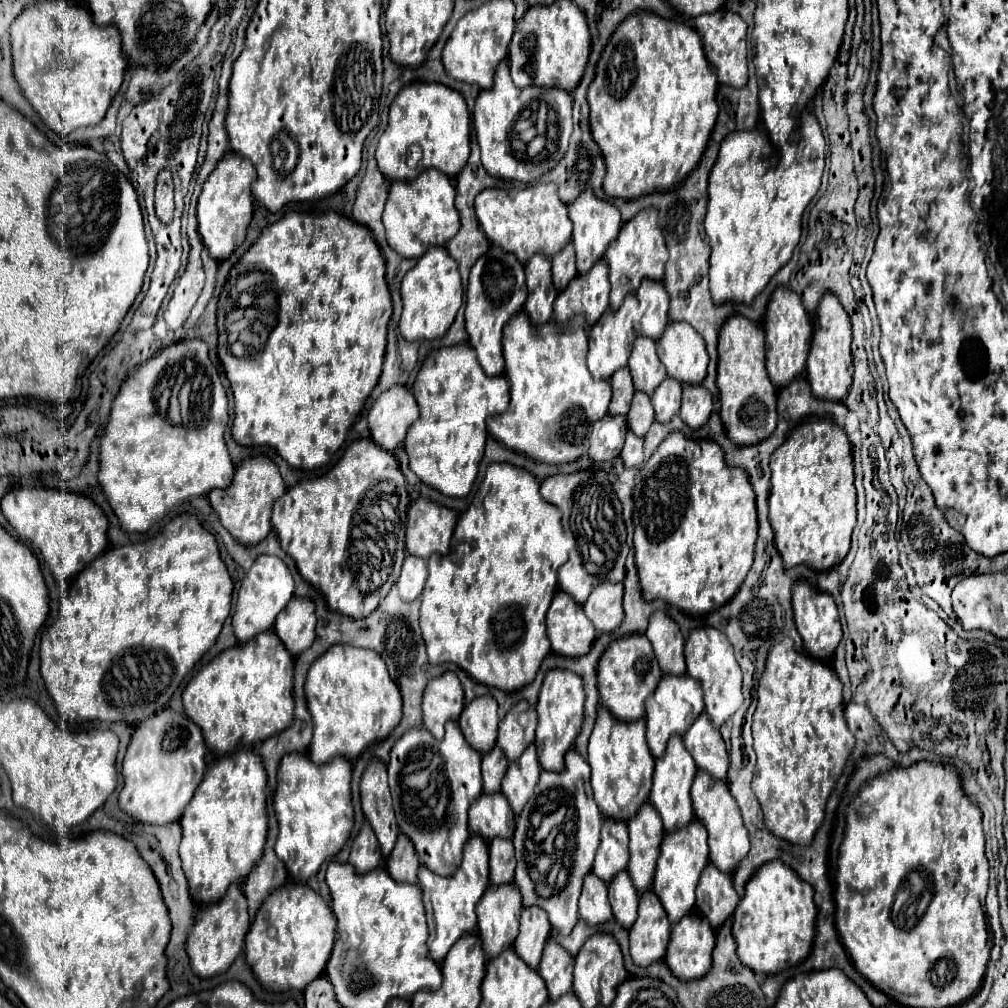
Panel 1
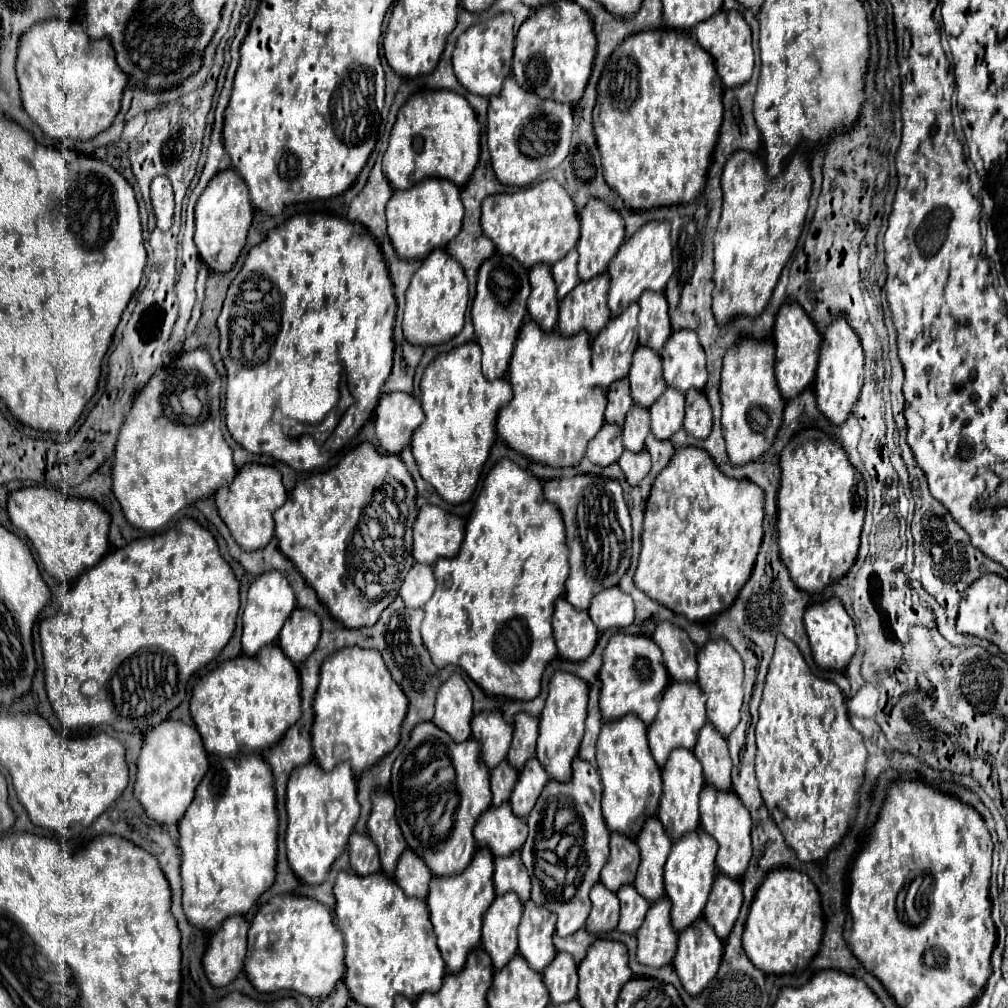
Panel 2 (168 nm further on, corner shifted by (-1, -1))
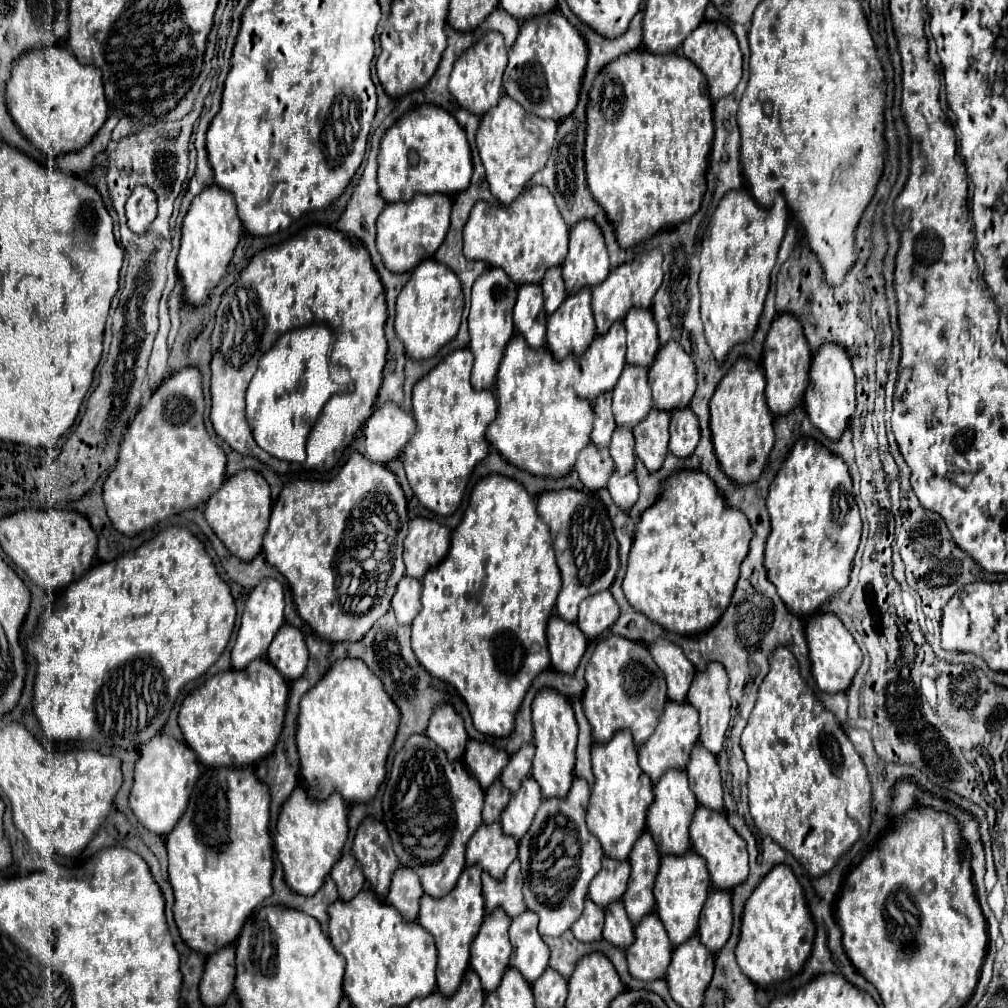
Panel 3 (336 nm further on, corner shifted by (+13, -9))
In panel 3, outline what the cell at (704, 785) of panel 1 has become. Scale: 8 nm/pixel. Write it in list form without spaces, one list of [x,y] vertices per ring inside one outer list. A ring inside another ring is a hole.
[[[698,806],[690,824],[690,844],[692,848],[706,860],[712,884],[720,890],[732,890],[742,884],[748,876],[748,852],[746,842],[736,834],[736,830],[728,824],[726,812],[710,810],[706,806]]]

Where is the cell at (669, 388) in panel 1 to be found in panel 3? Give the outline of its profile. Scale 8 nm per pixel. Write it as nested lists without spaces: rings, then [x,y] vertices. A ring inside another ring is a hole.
[[[654,406],[650,414],[636,428],[632,428],[636,438],[636,456],[648,466],[650,472],[658,470],[668,454],[668,424],[670,412]]]

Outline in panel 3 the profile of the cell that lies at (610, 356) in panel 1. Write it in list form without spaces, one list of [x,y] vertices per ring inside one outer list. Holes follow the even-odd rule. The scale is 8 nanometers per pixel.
[[[618,320],[606,334],[594,338],[586,354],[580,358],[582,376],[576,382],[576,394],[594,400],[602,390],[616,386],[622,368],[626,366],[626,328]]]

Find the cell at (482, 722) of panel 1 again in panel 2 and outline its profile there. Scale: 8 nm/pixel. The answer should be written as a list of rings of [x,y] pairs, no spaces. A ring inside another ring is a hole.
[[[482,712],[472,720],[472,738],[480,742],[480,760],[492,770],[498,766],[512,744],[512,726],[500,712]]]

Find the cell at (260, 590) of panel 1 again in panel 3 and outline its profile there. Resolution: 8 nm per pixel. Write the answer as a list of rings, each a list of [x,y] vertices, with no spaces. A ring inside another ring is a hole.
[[[264,578],[260,584],[248,594],[248,600],[244,604],[240,630],[236,636],[236,644],[232,648],[232,666],[236,670],[246,668],[254,658],[266,656],[266,650],[278,632],[278,628],[284,624],[284,592],[282,586],[274,578]]]

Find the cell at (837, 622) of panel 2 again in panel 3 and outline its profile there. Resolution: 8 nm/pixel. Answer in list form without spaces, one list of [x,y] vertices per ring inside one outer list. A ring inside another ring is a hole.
[[[822,612],[806,622],[806,642],[808,642],[808,652],[810,652],[810,662],[812,662],[812,674],[824,692],[846,692],[860,662],[862,662],[862,652],[852,638],[852,634],[844,628],[844,624],[838,620],[836,614],[832,612]]]

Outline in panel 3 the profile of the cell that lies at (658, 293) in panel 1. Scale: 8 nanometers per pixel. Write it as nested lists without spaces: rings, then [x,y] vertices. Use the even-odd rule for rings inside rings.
[[[632,308],[624,318],[624,326],[628,332],[626,362],[648,368],[650,362],[654,362],[654,356],[660,348],[658,328],[656,328],[652,310],[650,308]]]

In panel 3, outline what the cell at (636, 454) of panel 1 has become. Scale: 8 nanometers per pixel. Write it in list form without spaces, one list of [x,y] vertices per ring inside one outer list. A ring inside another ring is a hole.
[[[614,470],[606,488],[608,488],[612,500],[616,502],[616,506],[622,506],[622,510],[632,508],[634,502],[638,500],[638,484],[636,484],[634,472],[622,476],[622,474],[618,474],[618,470]]]

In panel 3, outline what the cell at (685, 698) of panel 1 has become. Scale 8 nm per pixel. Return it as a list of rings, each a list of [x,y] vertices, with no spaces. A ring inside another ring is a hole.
[[[668,700],[658,726],[654,728],[654,734],[638,748],[638,760],[640,760],[640,768],[650,776],[652,782],[658,782],[658,778],[668,770],[668,768],[686,768],[686,758],[690,756],[690,746],[694,746],[694,742],[698,740],[700,734],[700,726],[698,726],[698,710],[694,710],[694,706],[690,706],[688,702],[674,702]]]

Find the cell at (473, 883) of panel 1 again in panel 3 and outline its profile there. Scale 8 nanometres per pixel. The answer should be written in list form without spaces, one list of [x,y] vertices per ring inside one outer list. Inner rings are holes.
[[[468,866],[462,872],[462,878],[458,878],[458,886],[454,886],[454,890],[446,894],[446,898],[430,898],[430,896],[420,898],[418,924],[434,936],[438,950],[436,980],[438,980],[438,992],[442,994],[454,994],[454,986],[458,986],[458,978],[462,978],[462,970],[468,968],[470,942],[482,924],[484,898],[482,898],[480,874],[482,874],[480,866]]]

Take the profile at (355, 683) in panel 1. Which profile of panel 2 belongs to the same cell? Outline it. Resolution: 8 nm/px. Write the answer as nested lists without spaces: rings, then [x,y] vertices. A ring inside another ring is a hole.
[[[342,648],[322,664],[320,686],[314,698],[312,750],[322,770],[350,762],[356,774],[376,766],[400,740],[402,722],[408,712],[408,698],[392,680],[378,650]]]

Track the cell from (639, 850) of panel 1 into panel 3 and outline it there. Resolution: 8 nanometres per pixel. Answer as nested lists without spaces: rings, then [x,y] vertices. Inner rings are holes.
[[[644,830],[638,842],[634,844],[628,856],[628,862],[632,866],[632,874],[630,874],[628,890],[622,902],[626,906],[630,920],[638,924],[642,916],[654,910],[652,888],[654,888],[654,880],[658,874],[658,866],[660,866],[660,852],[648,830]]]

